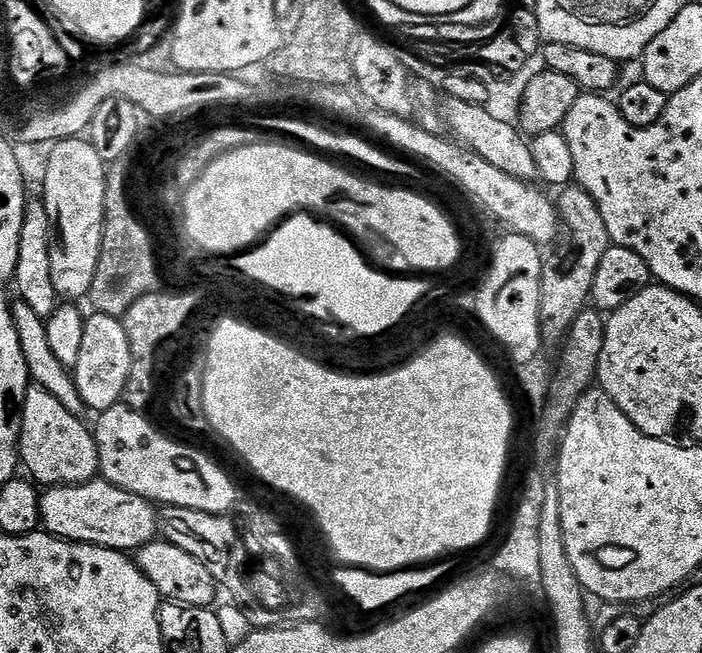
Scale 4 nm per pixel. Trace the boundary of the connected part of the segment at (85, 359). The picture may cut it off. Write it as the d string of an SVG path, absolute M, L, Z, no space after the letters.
M92 312L84 321L82 330L82 351L78 354L78 362L74 369L78 394L82 394L85 409L99 414L110 410L124 399L124 391L132 369L132 351L130 338L126 338L126 330L121 317Z

